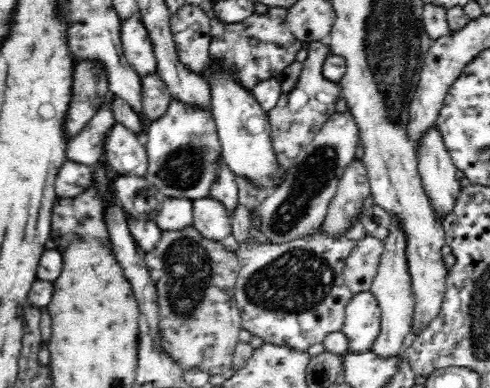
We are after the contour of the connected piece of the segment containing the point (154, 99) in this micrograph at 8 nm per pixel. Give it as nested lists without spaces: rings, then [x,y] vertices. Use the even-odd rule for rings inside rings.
[[[158,74],[150,78],[142,79],[142,107],[143,115],[152,122],[158,120],[168,112],[168,106],[172,104],[166,83],[158,77]]]

